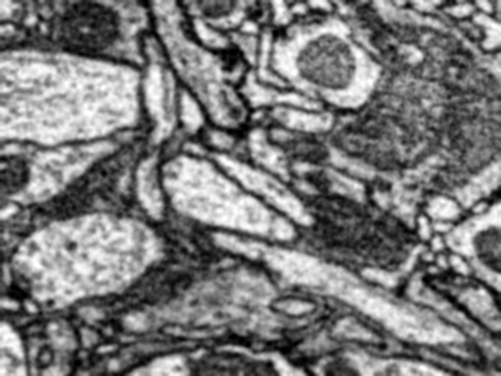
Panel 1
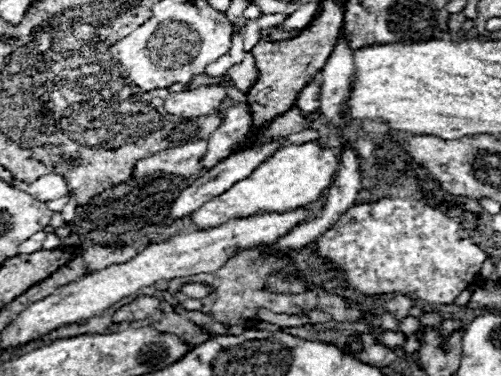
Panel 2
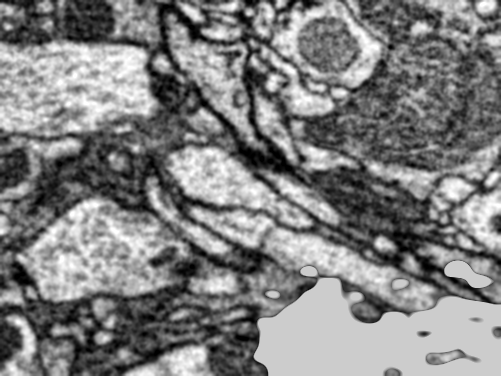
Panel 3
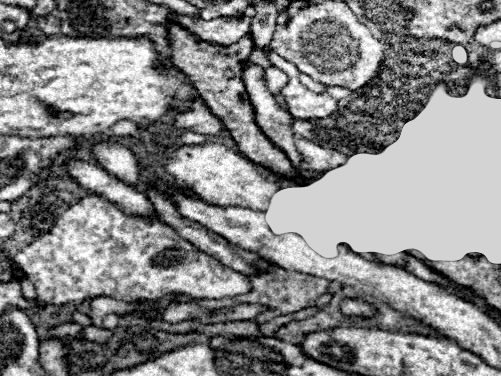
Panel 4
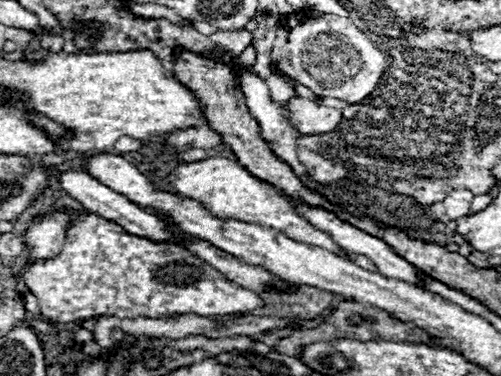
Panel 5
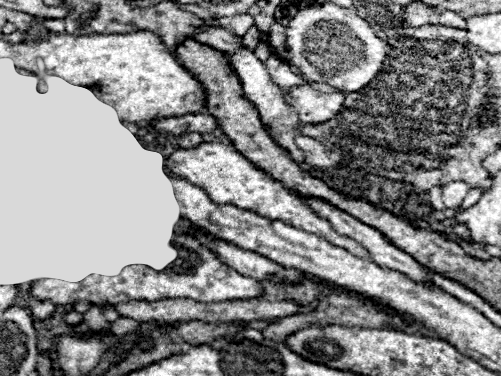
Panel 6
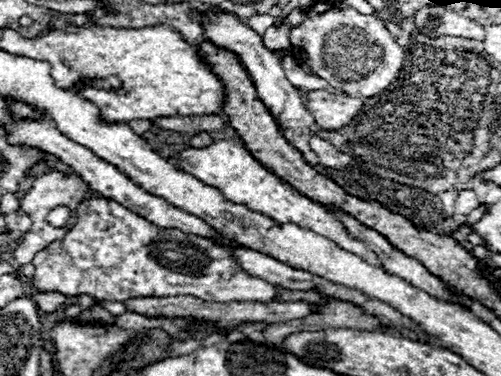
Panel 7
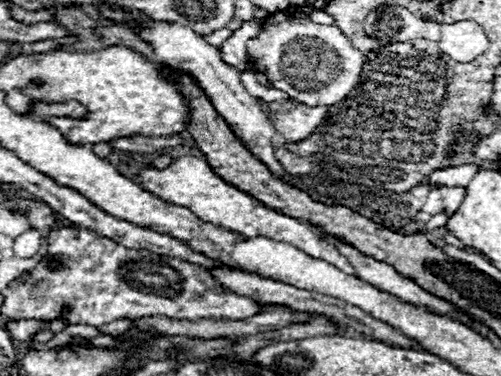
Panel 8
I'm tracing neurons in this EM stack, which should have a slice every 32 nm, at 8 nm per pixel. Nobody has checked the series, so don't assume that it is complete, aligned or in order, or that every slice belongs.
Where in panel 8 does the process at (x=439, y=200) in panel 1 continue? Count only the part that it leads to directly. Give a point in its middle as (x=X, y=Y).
(x=434, y=204)

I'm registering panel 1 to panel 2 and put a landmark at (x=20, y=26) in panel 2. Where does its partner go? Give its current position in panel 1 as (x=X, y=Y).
(x=481, y=50)

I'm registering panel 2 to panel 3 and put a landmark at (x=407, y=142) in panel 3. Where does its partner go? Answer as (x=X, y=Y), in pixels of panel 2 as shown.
(x=93, y=142)

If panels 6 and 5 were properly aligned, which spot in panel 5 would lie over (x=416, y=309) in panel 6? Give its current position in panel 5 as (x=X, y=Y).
(x=422, y=320)

